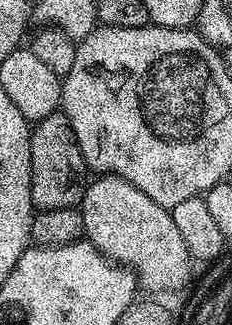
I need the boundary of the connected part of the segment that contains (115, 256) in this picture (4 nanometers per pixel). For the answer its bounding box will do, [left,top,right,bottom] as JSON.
[80,177,192,290]

